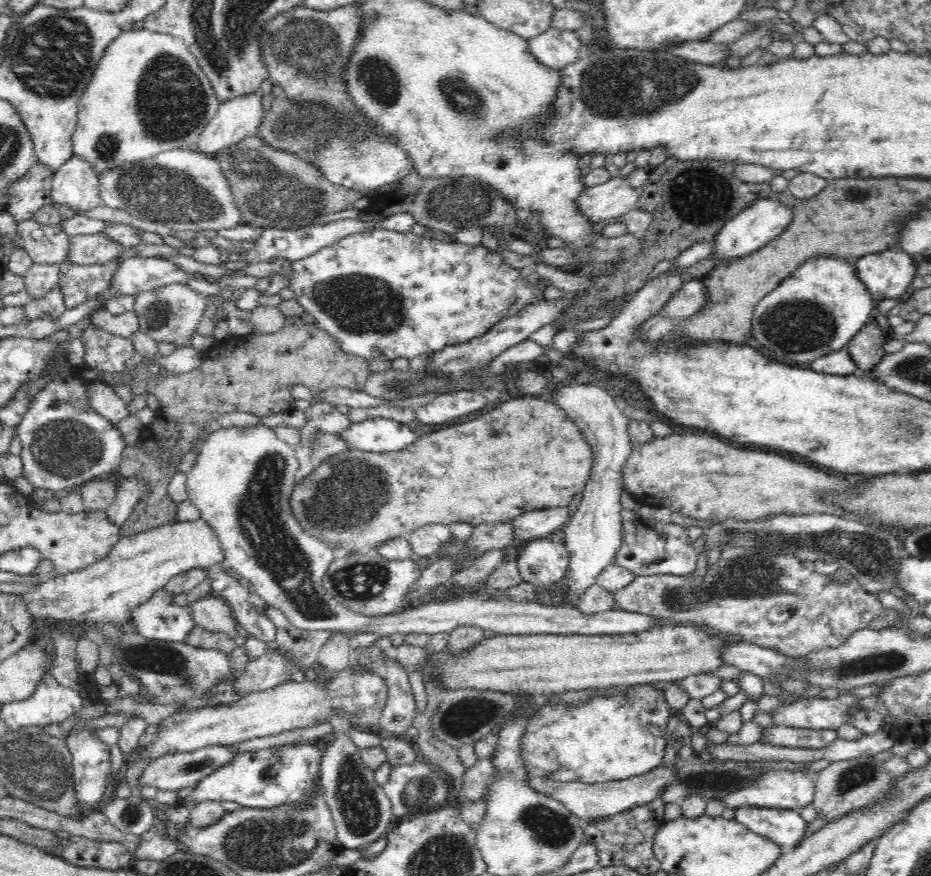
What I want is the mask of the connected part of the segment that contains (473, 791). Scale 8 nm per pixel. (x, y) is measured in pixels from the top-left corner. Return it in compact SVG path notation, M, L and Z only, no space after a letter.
M478 757L471 767L466 768L462 778L463 784L460 786L461 806L468 801L483 800L491 782L495 779L495 774L494 765L491 759L487 758Z

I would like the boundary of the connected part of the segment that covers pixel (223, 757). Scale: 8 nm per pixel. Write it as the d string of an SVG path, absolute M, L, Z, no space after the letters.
M205 746L194 752L177 752L155 758L148 763L138 779L137 786L156 787L159 790L182 790L182 788L194 788L205 776L212 774L217 768L228 764L238 753L234 746Z

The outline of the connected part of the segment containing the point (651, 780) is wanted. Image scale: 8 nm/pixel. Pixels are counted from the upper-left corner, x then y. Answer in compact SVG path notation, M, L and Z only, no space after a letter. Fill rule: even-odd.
M660 765L650 772L631 776L624 780L611 780L607 783L586 784L580 781L557 781L543 779L540 776L528 776L526 783L536 789L536 792L558 800L559 803L562 803L570 812L573 812L581 821L586 823L598 822L598 820L604 820L608 816L614 816L614 814L628 810L633 806L652 802L661 795L664 787L674 779L677 779L677 770Z

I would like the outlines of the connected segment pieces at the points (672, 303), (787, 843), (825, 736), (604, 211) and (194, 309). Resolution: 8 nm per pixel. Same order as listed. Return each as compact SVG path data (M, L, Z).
M702 279L684 281L682 286L661 306L659 315L664 318L686 318L696 314L705 303L707 292Z
M743 806L734 814L734 821L780 845L786 854L798 846L808 826L798 810Z
M772 725L765 728L761 740L774 746L816 749L827 747L837 738L836 730L815 730Z
M613 176L604 184L585 187L576 200L577 210L592 223L610 222L637 208L640 194L641 190L632 188L627 177Z
M185 283L159 286L146 292L139 292L133 297L135 298L134 311L139 320L139 329L156 342L171 342L176 344L177 348L190 345L190 337L196 332L209 303L206 295L194 291Z

